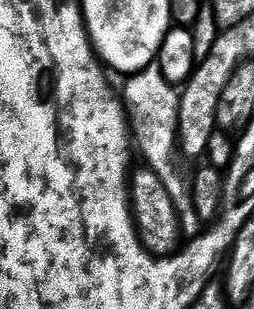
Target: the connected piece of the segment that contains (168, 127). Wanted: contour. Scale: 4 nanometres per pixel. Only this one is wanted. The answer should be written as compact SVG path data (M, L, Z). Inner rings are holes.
M159 63L150 64L144 71L131 75L122 89L123 107L127 111L128 122L131 126L133 141L142 152L149 171L156 173L179 215L182 213L182 204L189 204L193 200L190 186L186 177L180 172L176 164L176 150L178 151L179 126L179 91L167 83L162 76L162 67Z

